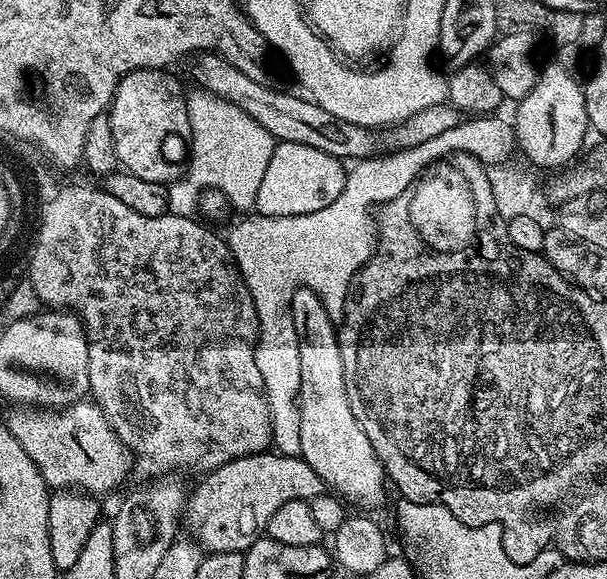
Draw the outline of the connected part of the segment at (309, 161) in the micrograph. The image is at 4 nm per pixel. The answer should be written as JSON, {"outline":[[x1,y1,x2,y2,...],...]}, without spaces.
{"outline":[[276,143,259,184,254,211,265,216,297,216,317,212,333,203,346,182,344,163,307,144]]}

